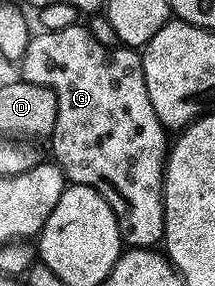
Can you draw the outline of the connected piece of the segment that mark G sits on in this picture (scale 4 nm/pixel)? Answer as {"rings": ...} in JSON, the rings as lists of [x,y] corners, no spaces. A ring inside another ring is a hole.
{"rings":[[[76,24],[67,28],[60,28],[58,31],[42,29],[34,33],[27,44],[27,52],[21,57],[19,69],[20,77],[31,84],[43,84],[55,92],[57,101],[57,115],[55,116],[55,128],[51,135],[53,142],[52,161],[61,167],[66,179],[72,185],[95,188],[99,196],[103,196],[113,210],[113,215],[119,228],[119,236],[126,247],[135,250],[152,250],[160,247],[165,240],[165,159],[167,157],[167,131],[159,116],[155,116],[155,108],[151,108],[151,96],[147,96],[147,80],[143,80],[143,60],[136,49],[119,46],[115,48],[105,47],[84,25]]]}

